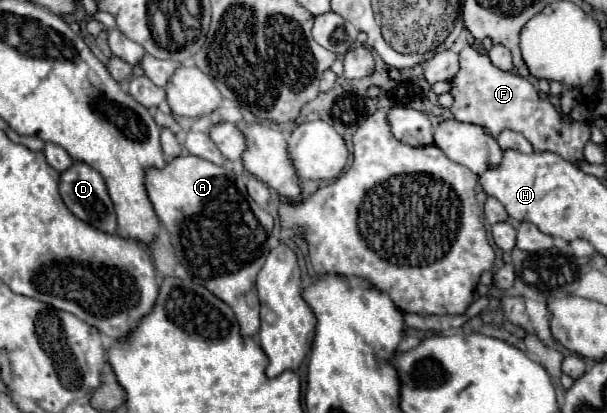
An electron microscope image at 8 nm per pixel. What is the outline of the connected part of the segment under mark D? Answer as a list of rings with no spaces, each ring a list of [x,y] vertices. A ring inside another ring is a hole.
[[[76,162],[72,168],[68,168],[66,172],[60,174],[60,196],[64,200],[64,204],[68,206],[68,210],[80,218],[82,222],[106,232],[106,234],[114,234],[116,232],[116,214],[114,214],[114,206],[112,200],[108,196],[104,178],[90,168],[84,162]]]

